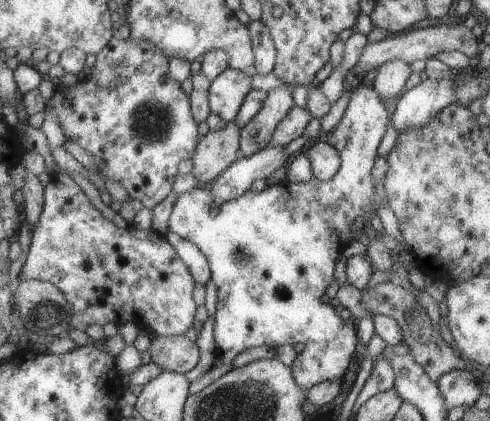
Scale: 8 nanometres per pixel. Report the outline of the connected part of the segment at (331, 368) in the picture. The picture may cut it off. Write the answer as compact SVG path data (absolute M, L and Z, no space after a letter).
M359 84L357 87L352 89L351 95L347 97L347 101L341 105L340 110L337 112L334 118L338 118L337 123L334 124L336 127L335 130L331 132L326 132L323 136L323 140L330 144L337 155L339 155L339 169L337 173L329 179L329 181L319 181L315 177L311 176L307 181L303 183L291 183L286 180L283 180L277 185L271 185L271 187L266 187L264 190L255 193L253 191L247 190L245 193L235 197L235 199L229 199L229 201L223 201L221 205L215 206L213 203L213 197L211 197L211 191L202 189L201 186L198 186L195 189L192 189L188 192L183 192L179 194L177 201L173 203L173 209L168 217L168 229L173 233L177 233L179 237L187 239L193 245L196 245L197 249L205 256L205 259L208 261L210 279L214 283L216 290L216 303L215 303L215 312L214 312L214 328L213 328L213 366L220 365L223 363L229 363L235 357L239 355L245 349L249 347L261 347L261 345L267 345L271 348L277 348L280 345L293 345L298 346L298 350L295 354L295 359L290 366L293 379L297 383L299 389L307 391L313 385L321 383L322 381L333 381L333 379L341 379L349 361L351 361L351 355L355 351L355 345L357 345L357 332L353 323L349 321L343 321L335 308L331 306L330 303L323 303L321 301L321 295L325 293L325 289L333 283L333 267L335 267L335 261L340 261L337 257L342 254L341 247L348 244L351 239L351 233L357 233L357 231L362 231L363 225L367 223L371 213L376 213L377 207L375 207L374 197L375 193L375 181L371 177L371 169L373 169L373 163L377 157L377 145L389 125L389 113L385 111L383 103L380 100L380 97L375 93L372 85L363 85Z

